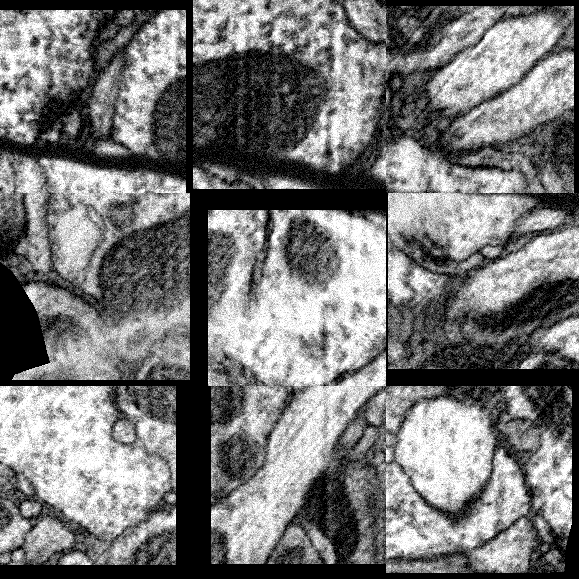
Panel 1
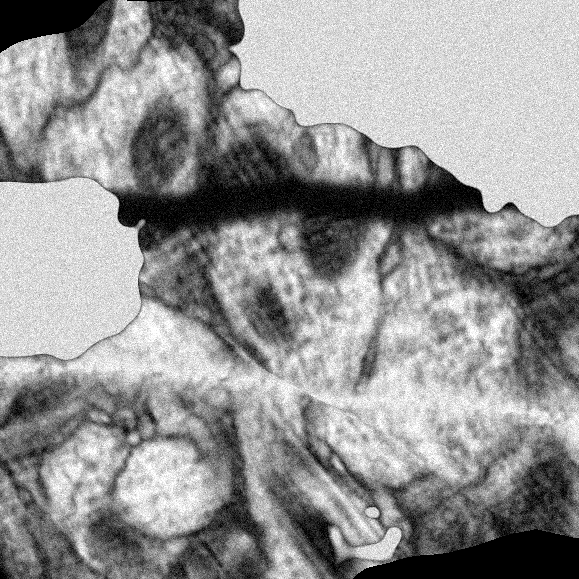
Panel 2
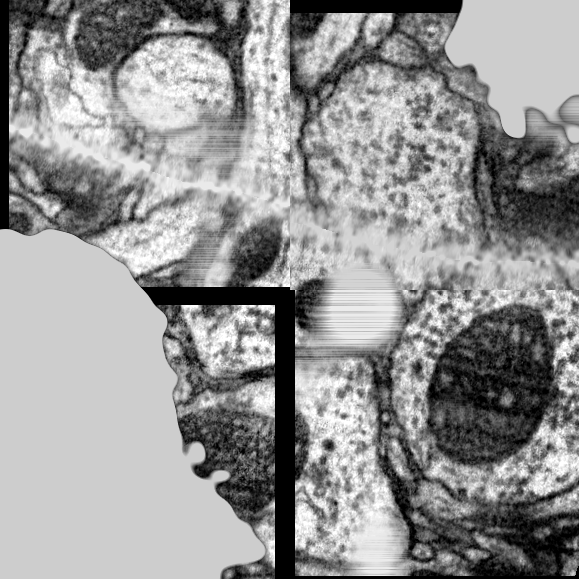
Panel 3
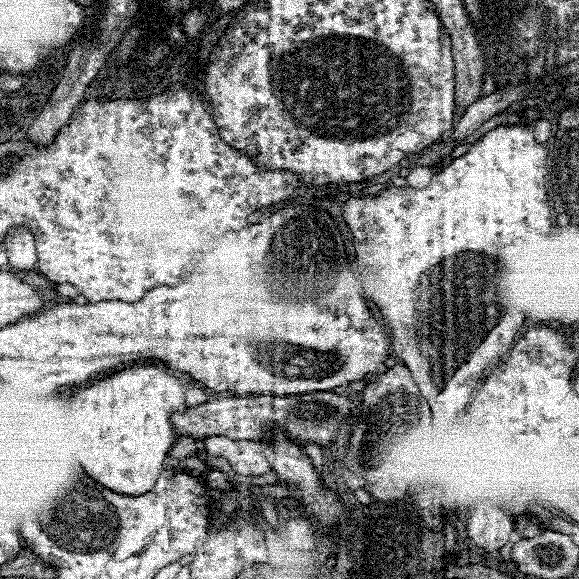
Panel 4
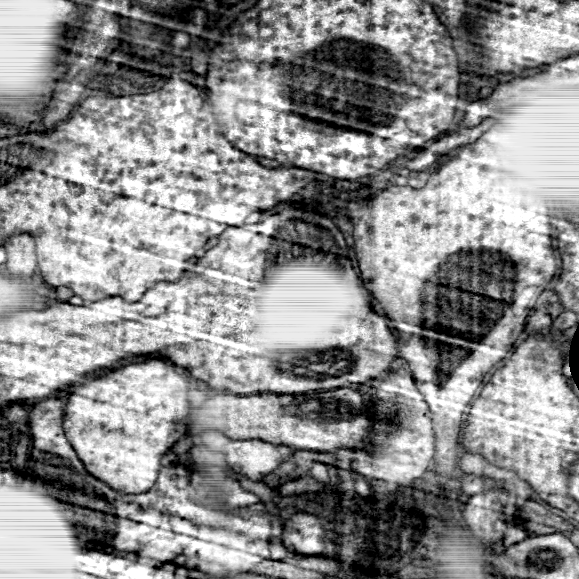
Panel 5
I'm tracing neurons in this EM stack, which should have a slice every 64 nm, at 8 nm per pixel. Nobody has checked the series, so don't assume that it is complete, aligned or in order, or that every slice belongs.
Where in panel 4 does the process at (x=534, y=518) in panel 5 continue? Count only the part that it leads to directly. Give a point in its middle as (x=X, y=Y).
(x=544, y=518)

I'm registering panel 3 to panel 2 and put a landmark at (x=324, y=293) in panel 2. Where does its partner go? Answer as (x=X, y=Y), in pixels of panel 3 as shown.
(x=308, y=272)

